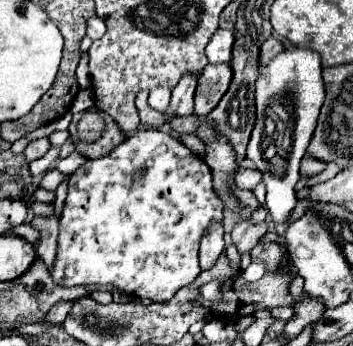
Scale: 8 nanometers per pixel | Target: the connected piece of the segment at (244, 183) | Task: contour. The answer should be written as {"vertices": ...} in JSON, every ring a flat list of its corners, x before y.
{"vertices":[[241,166,236,173,235,184,243,190,252,190,262,180,263,174,258,170,246,169]]}

